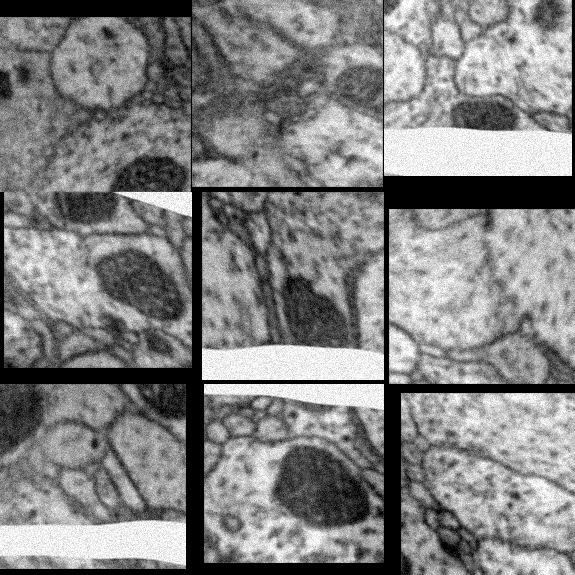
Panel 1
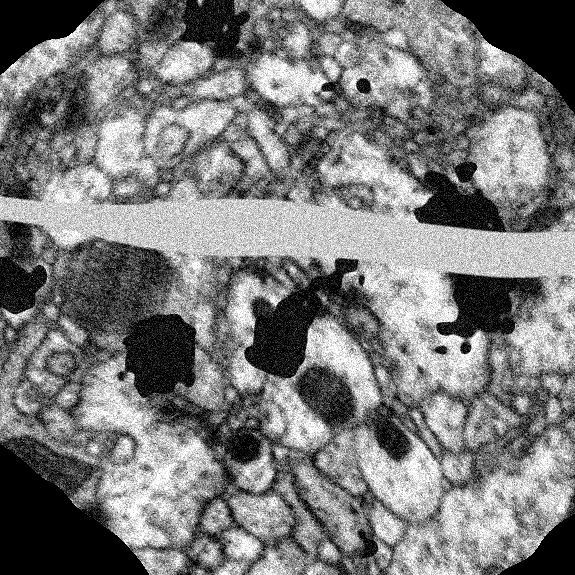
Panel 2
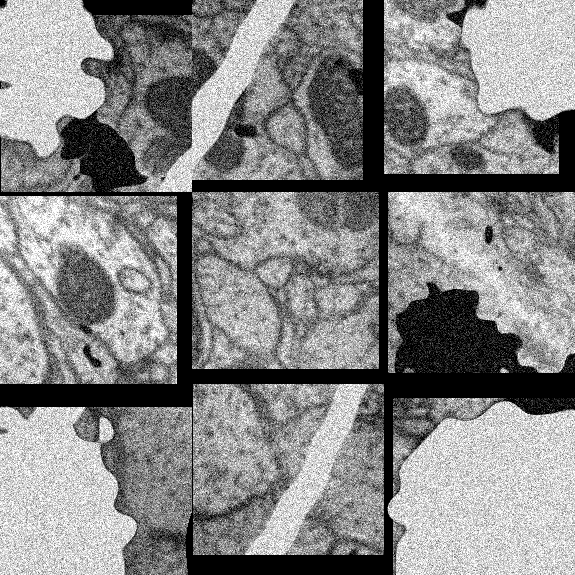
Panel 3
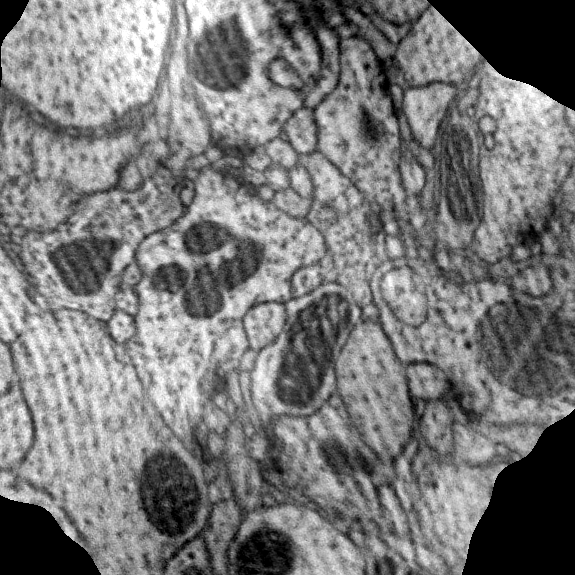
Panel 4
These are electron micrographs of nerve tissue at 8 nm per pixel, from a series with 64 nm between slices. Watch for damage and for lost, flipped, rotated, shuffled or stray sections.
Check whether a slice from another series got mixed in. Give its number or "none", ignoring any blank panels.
2

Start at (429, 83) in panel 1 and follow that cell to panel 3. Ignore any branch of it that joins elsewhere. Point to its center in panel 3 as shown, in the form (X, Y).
(317, 9)

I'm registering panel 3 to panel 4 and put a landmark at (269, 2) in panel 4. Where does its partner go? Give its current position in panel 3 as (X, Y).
(87, 225)

